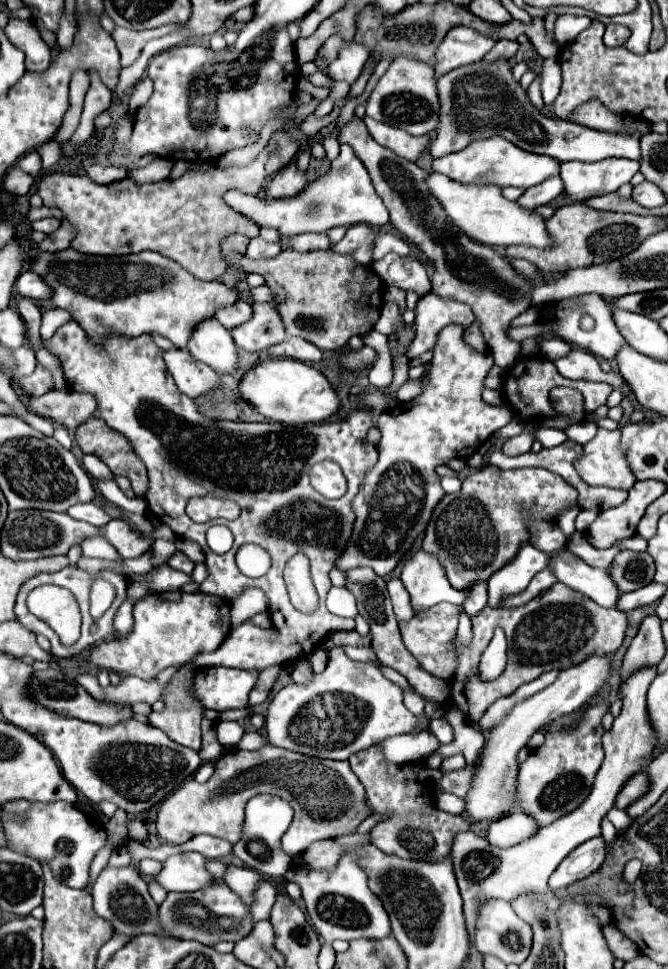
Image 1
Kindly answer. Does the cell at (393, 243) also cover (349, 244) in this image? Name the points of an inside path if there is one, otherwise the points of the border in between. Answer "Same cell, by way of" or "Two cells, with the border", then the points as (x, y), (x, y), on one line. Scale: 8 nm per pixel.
Two cells, with the border (373, 260), (373, 257), (371, 257), (371, 249), (374, 247), (375, 241), (377, 240), (377, 237), (380, 233)

